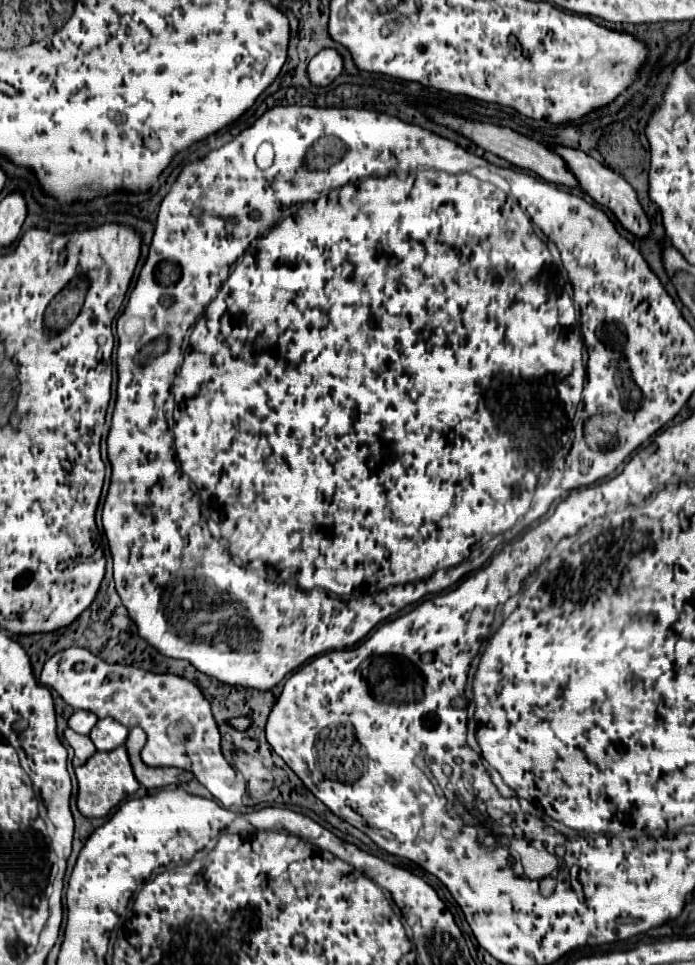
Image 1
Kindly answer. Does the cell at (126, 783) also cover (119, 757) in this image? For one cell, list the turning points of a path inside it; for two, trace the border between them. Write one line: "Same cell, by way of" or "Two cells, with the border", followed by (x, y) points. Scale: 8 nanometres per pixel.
Same cell, by way of (125, 769)

